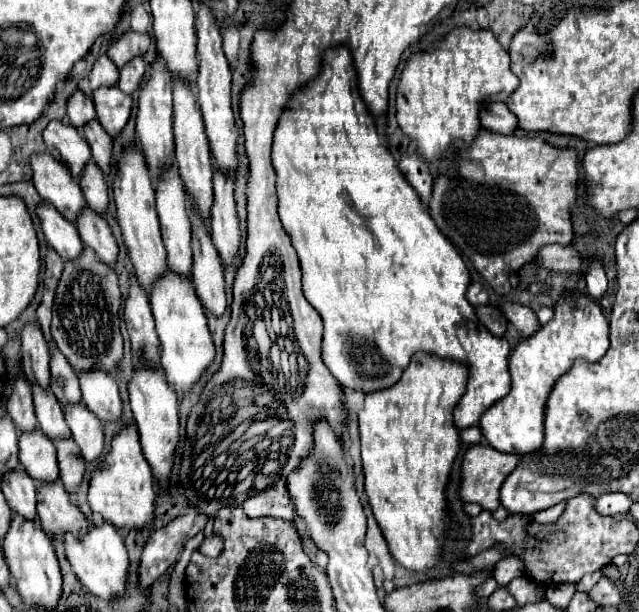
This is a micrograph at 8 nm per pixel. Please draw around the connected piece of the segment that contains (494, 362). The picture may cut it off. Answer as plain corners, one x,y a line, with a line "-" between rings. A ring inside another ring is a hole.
346,45
330,47
322,55
322,69
318,77
302,85
286,103
284,113
278,119
276,131
274,131
274,145
272,145
272,165
276,169
276,189
278,189
278,213
282,219
282,225
286,233
292,239
292,245
298,253
298,259
302,261
302,291
304,297
310,301
310,305
320,313
322,323
324,323
324,335
322,335
322,361
330,369
330,373
338,379
342,387
356,389
356,391
374,391
374,389
384,389
388,385
394,385
402,371
408,367
410,357
416,351
426,351
434,353
438,357
446,359
456,359
456,361
466,361
470,365
470,377
468,377
466,391
453,411
455,426
462,431
478,423
482,413
490,409
496,401
500,401
508,389
510,389
510,373
508,373
508,357
510,357
510,343
504,337
492,337
486,329
480,327
476,321
476,313
472,305
466,301
466,289
470,283
468,269
458,255
456,247
438,231
436,223
428,215
426,205
420,201
420,195
410,189
408,181
404,179
404,173
398,169
398,161
392,157
390,151
390,141
386,135
380,135
374,123
374,117
370,115
364,99
360,97
358,91
358,75
352,65
352,55

